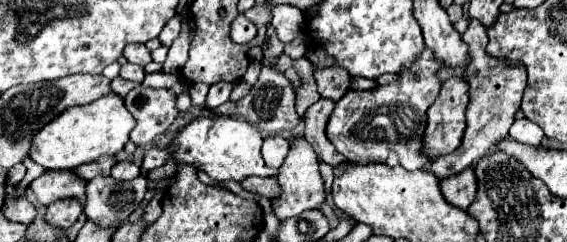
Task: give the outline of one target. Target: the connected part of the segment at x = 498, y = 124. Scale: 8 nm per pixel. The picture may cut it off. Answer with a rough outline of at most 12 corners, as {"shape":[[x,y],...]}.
{"shape":[[479,20],[471,50],[467,130],[457,152],[435,160],[437,178],[475,164],[507,136],[527,84],[521,62],[485,52]]}

